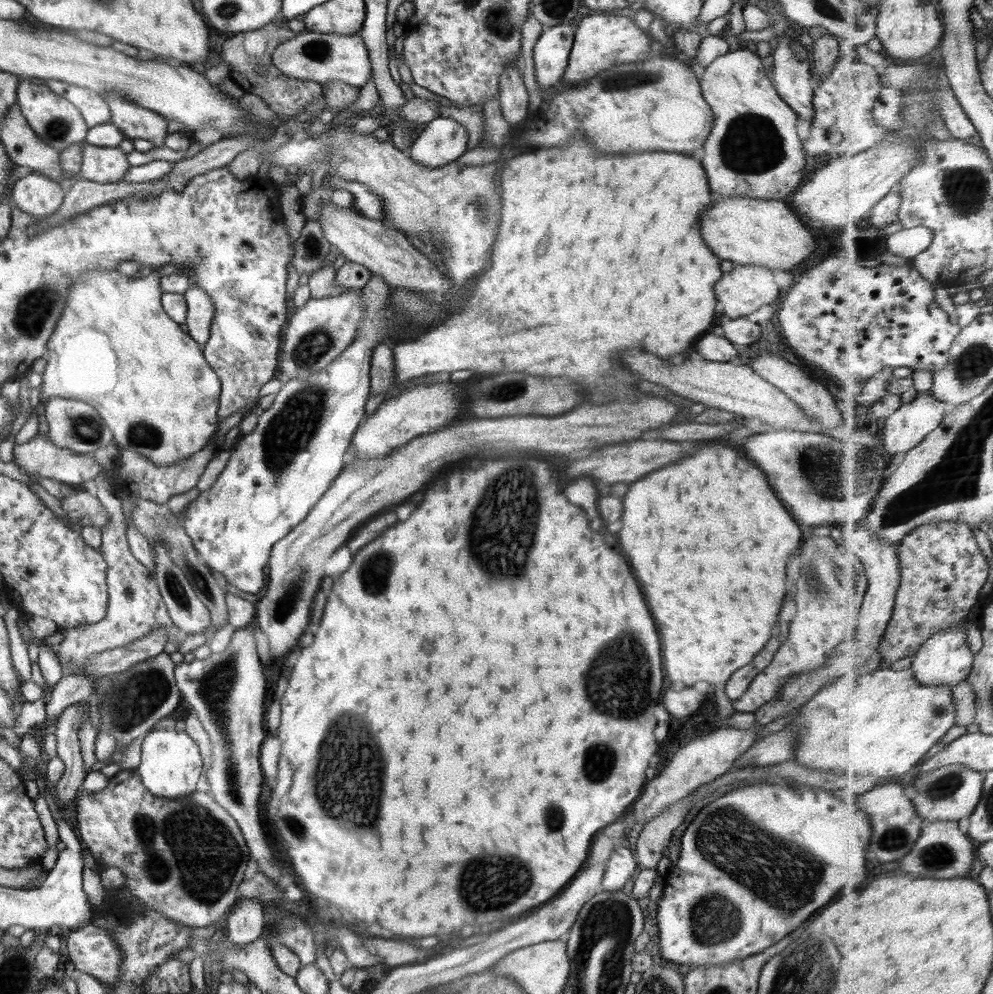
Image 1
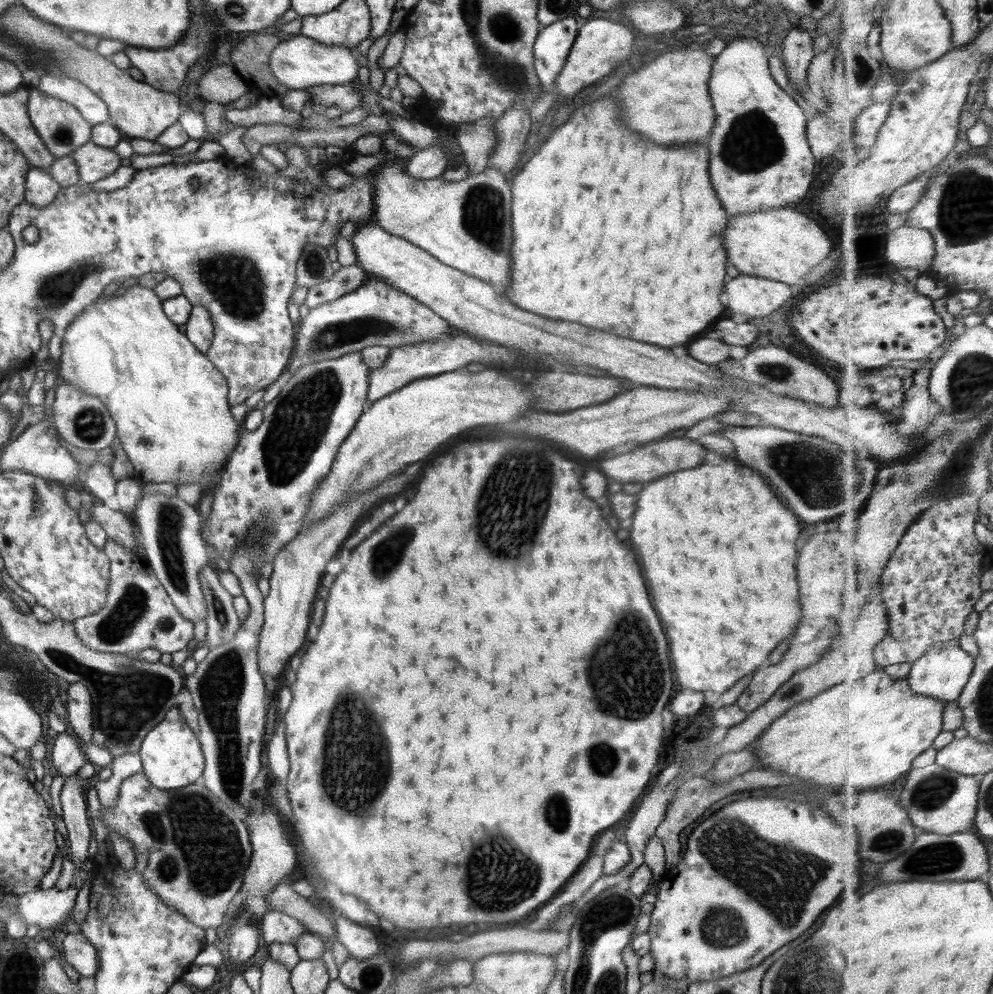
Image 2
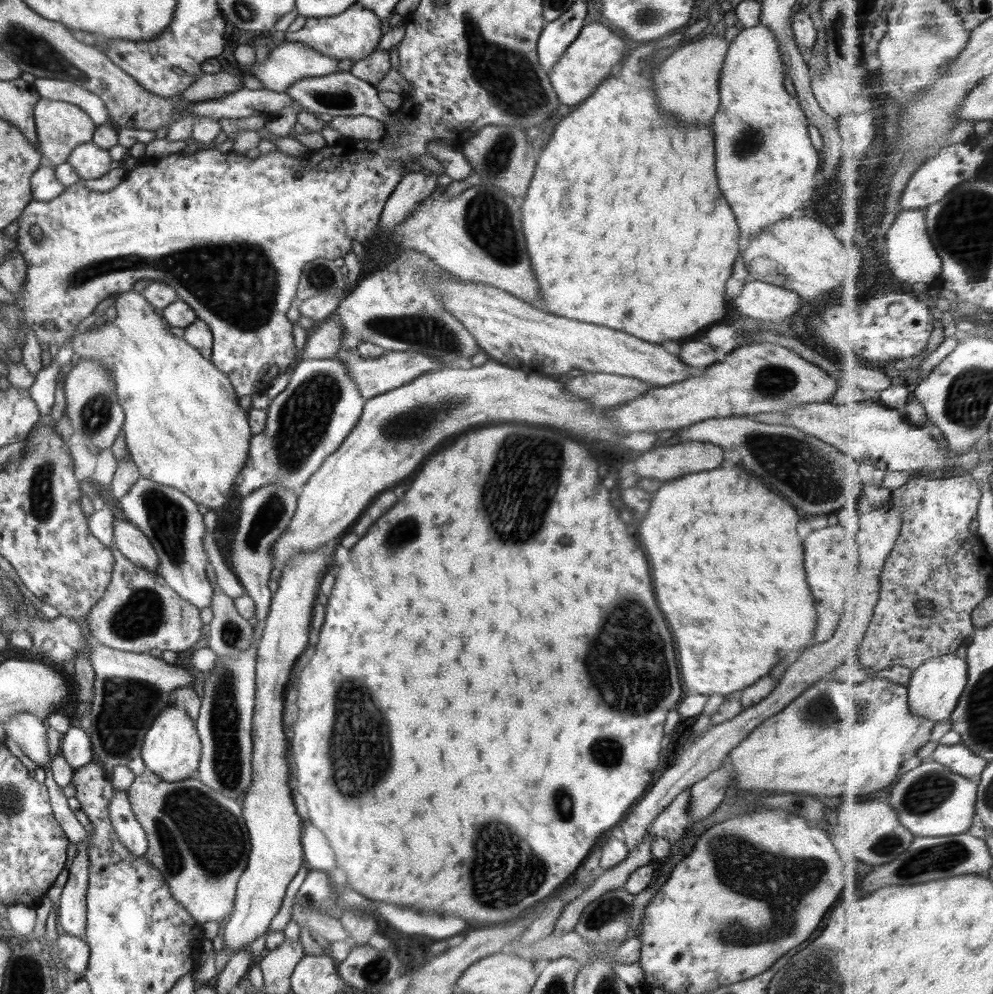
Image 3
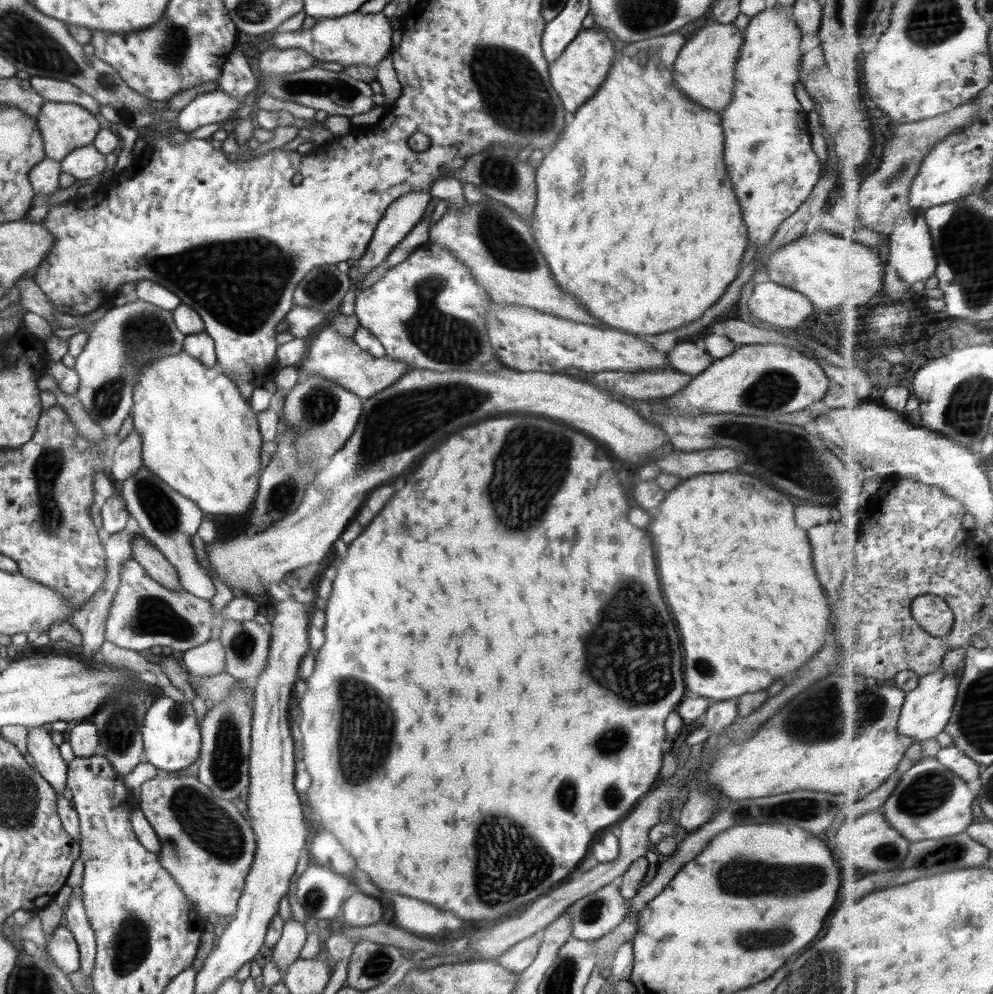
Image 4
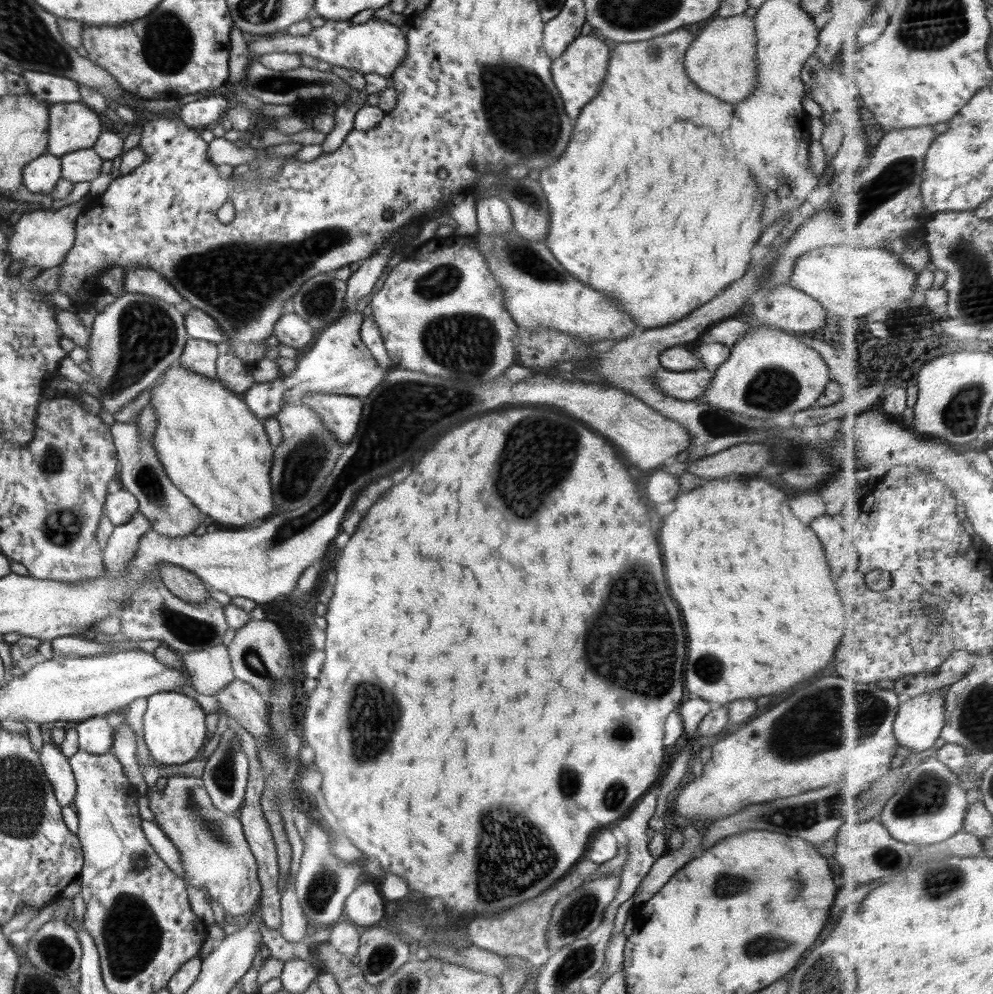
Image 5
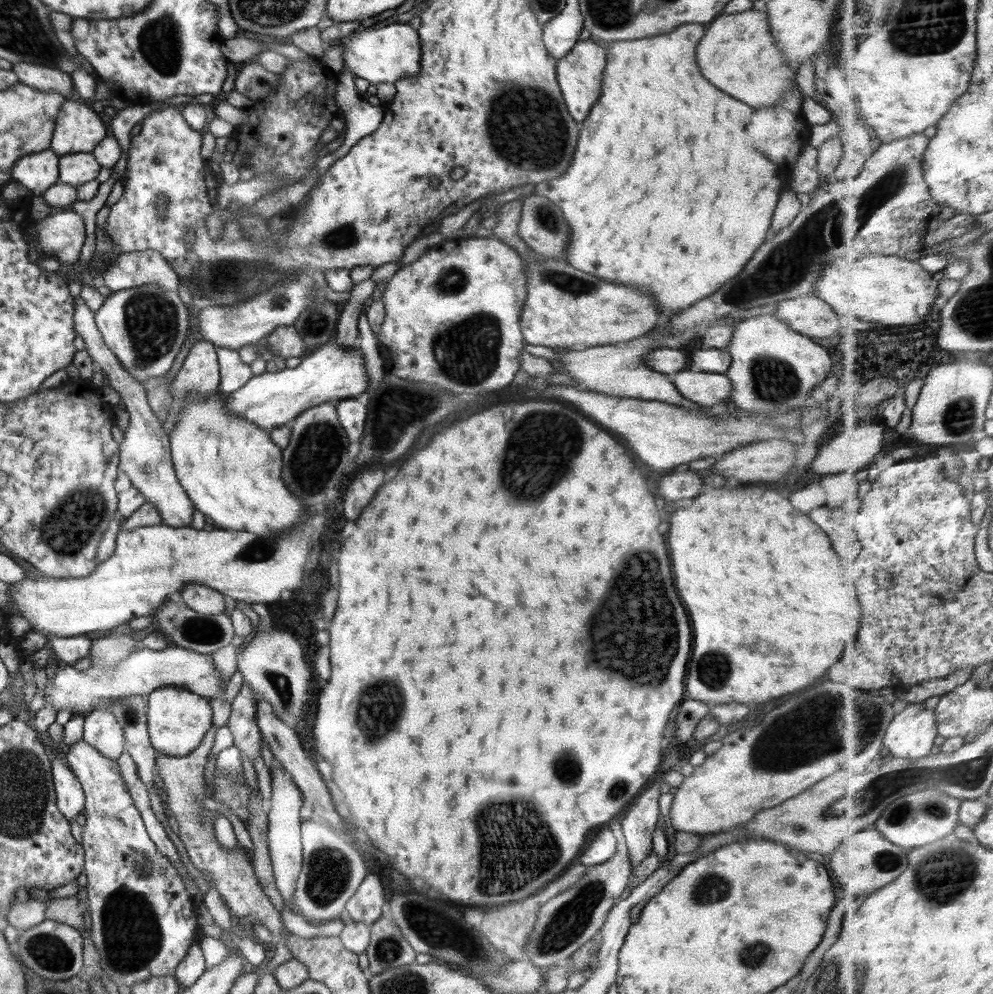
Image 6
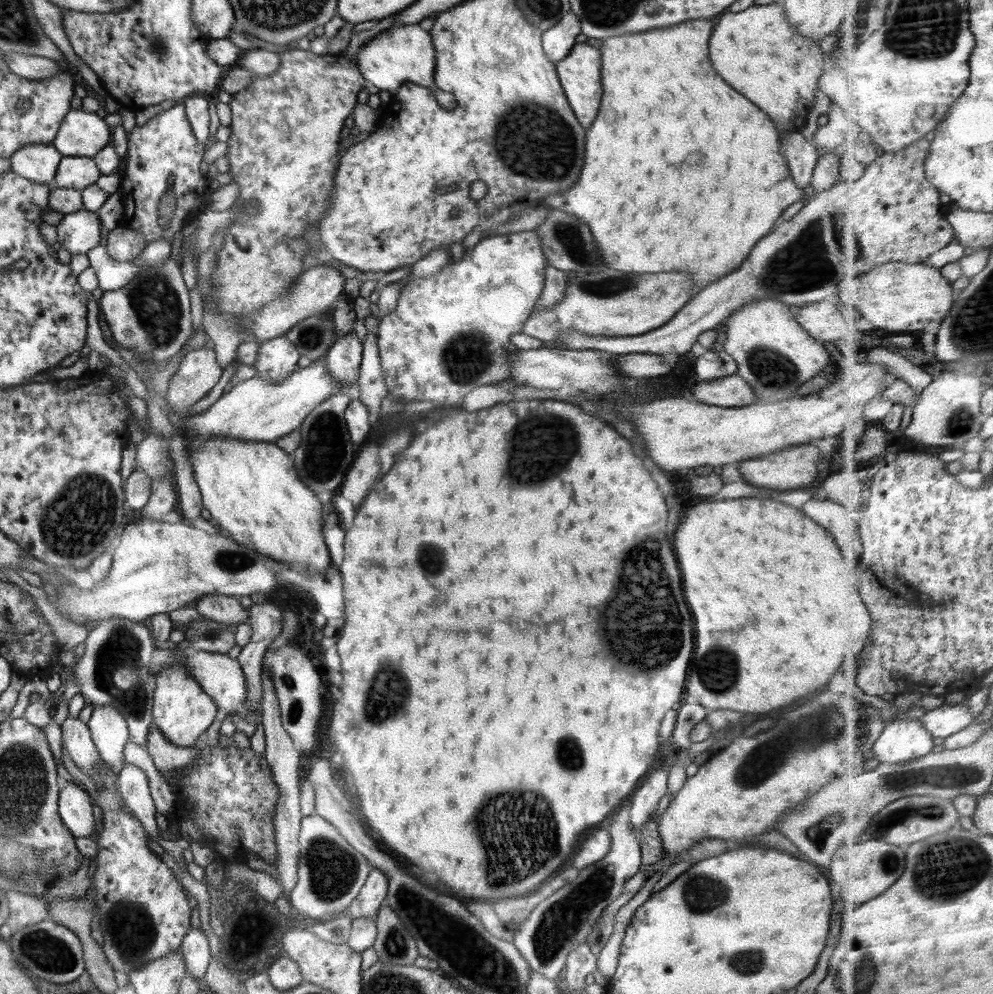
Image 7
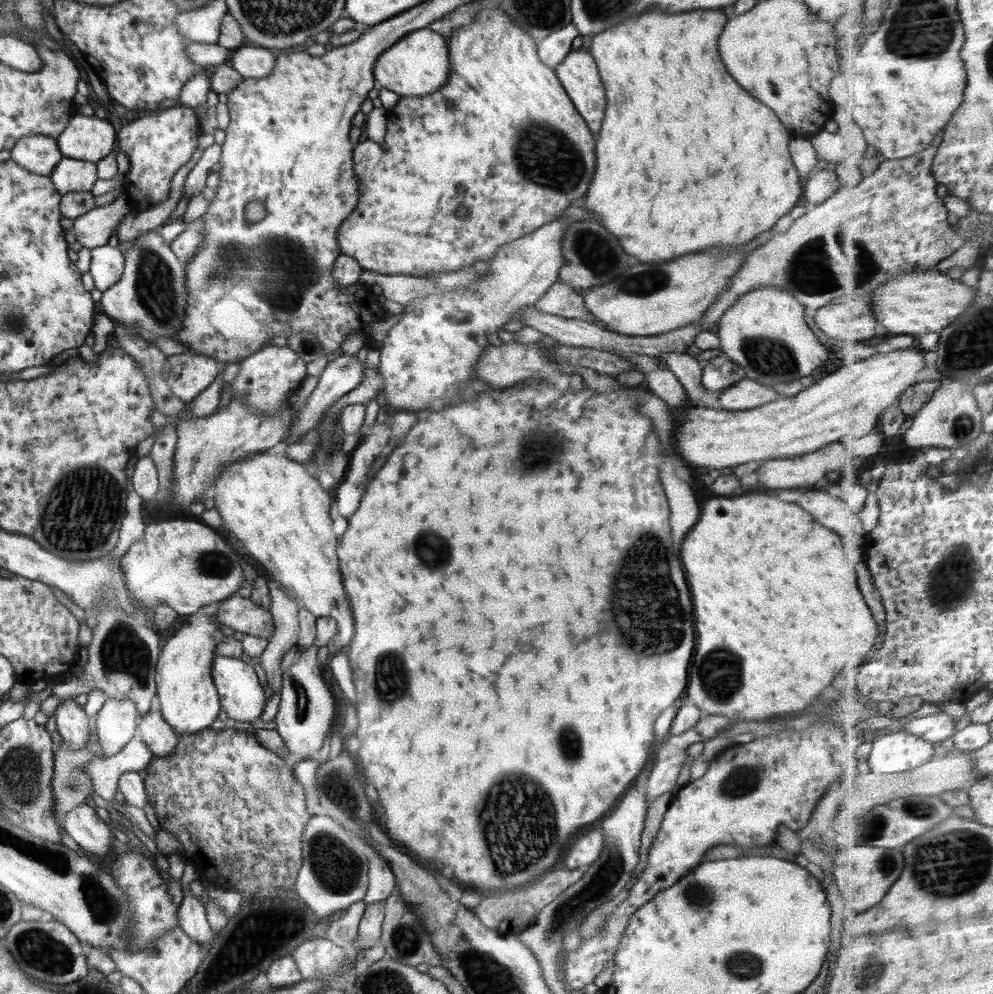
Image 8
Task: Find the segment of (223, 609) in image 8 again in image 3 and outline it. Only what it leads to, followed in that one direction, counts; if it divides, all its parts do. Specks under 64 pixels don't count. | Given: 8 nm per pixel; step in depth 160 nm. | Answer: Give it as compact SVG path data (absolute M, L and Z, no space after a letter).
M114 519L114 540L117 549L130 562L149 570L158 572L160 559L146 535L127 519Z

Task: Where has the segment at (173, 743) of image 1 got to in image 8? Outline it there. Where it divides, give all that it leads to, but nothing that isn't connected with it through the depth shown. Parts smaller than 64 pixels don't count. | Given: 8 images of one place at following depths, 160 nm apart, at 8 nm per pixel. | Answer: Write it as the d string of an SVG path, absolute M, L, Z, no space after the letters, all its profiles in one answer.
M216 614L214 617L190 615L161 648L155 673L156 695L159 697L156 706L163 720L177 734L189 735L205 730L219 715L221 706L212 682L212 661L216 656L214 650L223 641L225 633Z

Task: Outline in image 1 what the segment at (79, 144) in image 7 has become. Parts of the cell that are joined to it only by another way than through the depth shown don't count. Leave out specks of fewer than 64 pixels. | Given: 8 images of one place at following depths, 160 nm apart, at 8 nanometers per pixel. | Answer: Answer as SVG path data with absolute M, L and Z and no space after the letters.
M24 78L19 79L16 96L16 103L19 104L31 129L54 150L60 153L71 144L85 141L89 126L83 119L81 112L63 96L58 96L46 85L38 85Z

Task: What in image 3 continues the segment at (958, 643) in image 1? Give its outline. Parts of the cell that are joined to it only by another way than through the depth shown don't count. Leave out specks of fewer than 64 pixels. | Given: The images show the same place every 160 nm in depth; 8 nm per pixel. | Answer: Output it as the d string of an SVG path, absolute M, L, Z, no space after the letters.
M950 654L936 657L922 665L913 674L909 685L909 703L912 711L918 716L934 720L936 723L949 720L960 704L960 699L968 687L970 676L970 662L964 658Z

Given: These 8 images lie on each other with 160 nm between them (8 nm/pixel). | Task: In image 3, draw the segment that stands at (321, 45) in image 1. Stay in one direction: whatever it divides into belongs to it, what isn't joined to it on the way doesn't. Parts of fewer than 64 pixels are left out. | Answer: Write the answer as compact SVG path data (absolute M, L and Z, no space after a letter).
M280 41L275 48L268 52L268 56L258 64L255 71L251 71L251 73L262 82L264 89L284 93L297 80L338 71L338 61L338 59L316 52L304 43Z

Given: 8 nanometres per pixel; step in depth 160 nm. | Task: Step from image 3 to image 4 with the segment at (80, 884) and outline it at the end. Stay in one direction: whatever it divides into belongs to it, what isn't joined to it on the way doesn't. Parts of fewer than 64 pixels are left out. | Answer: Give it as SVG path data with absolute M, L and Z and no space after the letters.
M80 888L72 889L72 894L63 911L63 916L67 920L65 927L70 930L79 948L79 970L86 976L91 977L95 965L97 944L94 930L90 926L90 921L84 908L83 892Z

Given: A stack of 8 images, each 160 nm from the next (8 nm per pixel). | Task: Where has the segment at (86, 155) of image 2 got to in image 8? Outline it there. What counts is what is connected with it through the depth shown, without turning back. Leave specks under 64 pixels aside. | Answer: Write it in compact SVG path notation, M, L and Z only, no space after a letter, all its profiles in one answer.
M64 156L55 164L49 178L60 195L75 191L89 192L99 180L95 163Z

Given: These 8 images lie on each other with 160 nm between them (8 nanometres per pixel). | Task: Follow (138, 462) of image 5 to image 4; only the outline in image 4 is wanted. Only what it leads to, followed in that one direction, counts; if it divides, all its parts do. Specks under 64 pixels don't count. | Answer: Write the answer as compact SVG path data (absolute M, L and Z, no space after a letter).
M144 465L138 468L130 478L122 481L120 494L126 501L126 508L132 518L138 522L138 526L144 530L144 536L162 552L179 572L179 581L182 588L191 595L210 601L216 594L216 588L210 579L207 570L200 565L192 547L191 538L197 533L206 514L195 502L182 496L173 488L170 488L163 480L154 475Z

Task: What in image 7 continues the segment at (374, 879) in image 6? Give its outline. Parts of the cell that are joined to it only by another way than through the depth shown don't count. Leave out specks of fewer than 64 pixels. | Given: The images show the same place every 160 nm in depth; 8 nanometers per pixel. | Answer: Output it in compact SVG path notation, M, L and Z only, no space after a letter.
M372 868L358 896L346 910L353 919L358 917L376 918L379 908L388 894L387 876L377 868Z

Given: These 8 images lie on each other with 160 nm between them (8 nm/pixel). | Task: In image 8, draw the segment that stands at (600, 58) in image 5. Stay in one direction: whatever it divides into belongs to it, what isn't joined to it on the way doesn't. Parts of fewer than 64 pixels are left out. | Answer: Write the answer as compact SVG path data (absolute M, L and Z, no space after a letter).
M571 50L554 70L567 95L577 108L578 114L586 121L594 140L598 140L598 132L600 132L600 124L604 118L604 108L606 108L606 96L604 96L603 82L594 57L583 50Z

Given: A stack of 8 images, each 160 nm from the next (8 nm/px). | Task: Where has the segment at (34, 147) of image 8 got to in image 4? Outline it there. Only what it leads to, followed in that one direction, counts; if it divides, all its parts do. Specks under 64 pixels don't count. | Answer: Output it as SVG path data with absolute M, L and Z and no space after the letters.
M48 157L33 165L29 176L34 195L36 195L37 199L44 201L60 189L60 172L61 164Z

